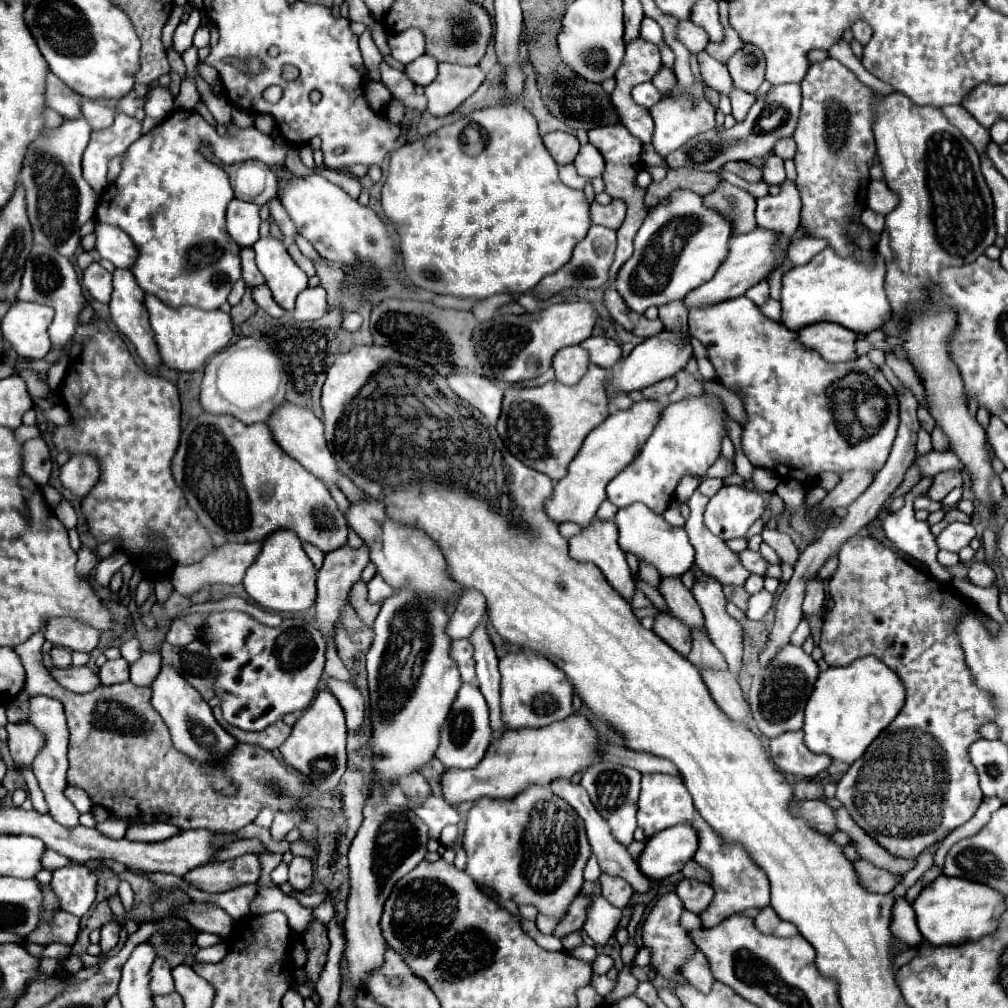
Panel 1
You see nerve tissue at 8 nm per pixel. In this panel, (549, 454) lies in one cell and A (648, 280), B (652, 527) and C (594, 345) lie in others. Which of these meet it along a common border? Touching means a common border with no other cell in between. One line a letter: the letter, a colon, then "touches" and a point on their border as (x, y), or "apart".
A: apart
B: apart
C: touches (599, 366)

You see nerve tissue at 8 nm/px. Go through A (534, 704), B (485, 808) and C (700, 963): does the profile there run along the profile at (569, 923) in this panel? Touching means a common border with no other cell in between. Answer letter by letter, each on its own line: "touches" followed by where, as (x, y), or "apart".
A: apart
B: touches (567, 908)
C: apart

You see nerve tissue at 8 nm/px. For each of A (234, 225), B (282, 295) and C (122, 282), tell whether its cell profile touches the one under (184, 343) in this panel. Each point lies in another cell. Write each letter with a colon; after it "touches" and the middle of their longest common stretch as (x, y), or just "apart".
A: apart
B: apart
C: touches (152, 329)

